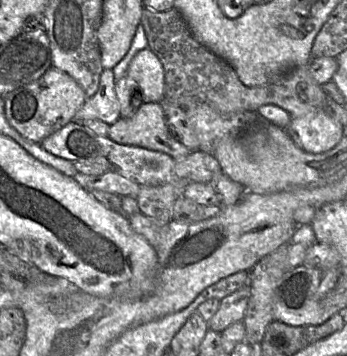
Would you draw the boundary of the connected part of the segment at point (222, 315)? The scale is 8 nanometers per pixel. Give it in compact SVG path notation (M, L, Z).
M244 286L223 298L217 312L207 323L208 329L222 332L230 325L241 322L244 318L250 296L250 286Z

